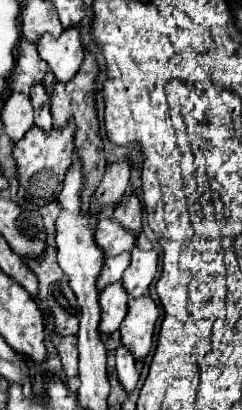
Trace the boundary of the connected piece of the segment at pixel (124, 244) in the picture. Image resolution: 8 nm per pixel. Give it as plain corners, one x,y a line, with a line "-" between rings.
101,217
97,227
97,243
105,249
107,257
113,257
123,251
131,251
135,247
135,235
123,229
123,225
113,217

